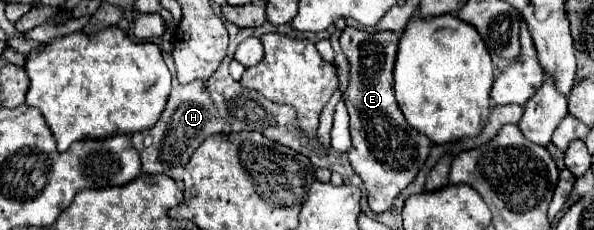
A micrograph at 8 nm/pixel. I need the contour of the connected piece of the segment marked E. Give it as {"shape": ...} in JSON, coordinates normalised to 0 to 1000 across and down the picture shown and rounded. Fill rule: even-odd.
{"shape":[[[584,113],[574,139],[574,200],[591,270],[591,357],[577,426],[591,504],[594,617],[584,678],[614,800],[621,904],[628,922],[648,922],[658,904],[662,870],[702,774],[726,652],[726,609],[685,539],[662,409],[668,191],[672,165],[665,139],[621,148],[598,130],[594,113]]]}

